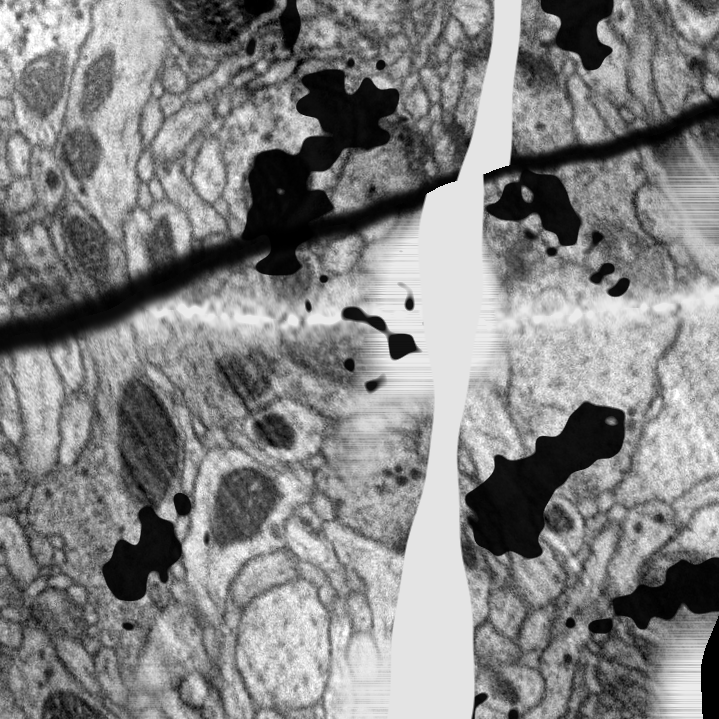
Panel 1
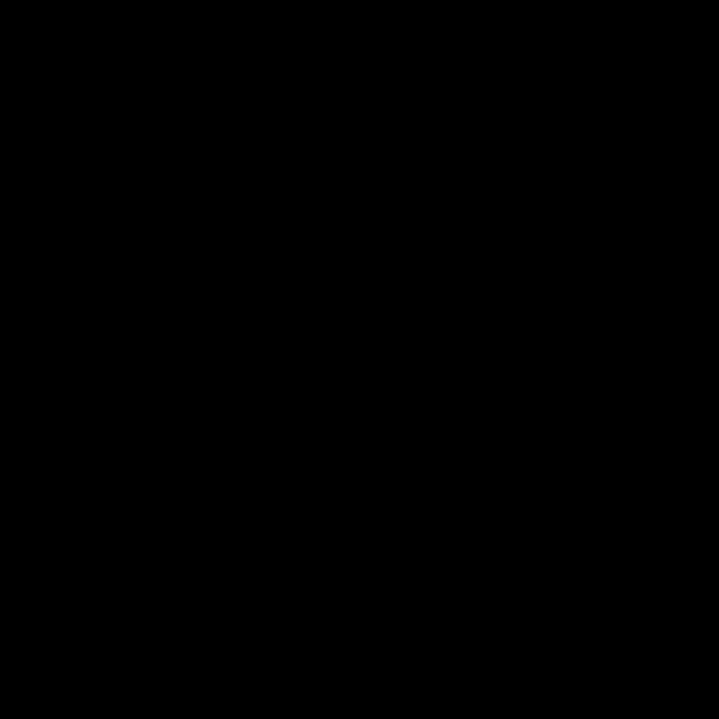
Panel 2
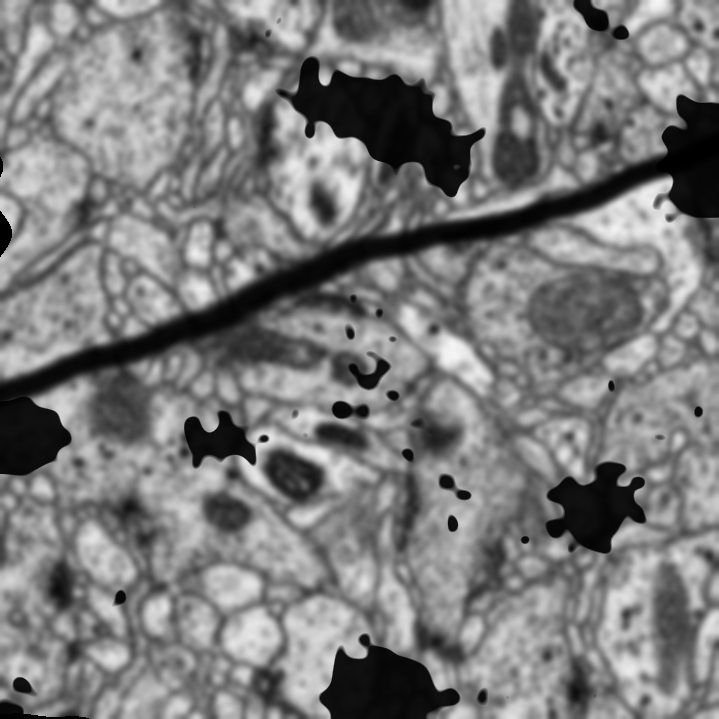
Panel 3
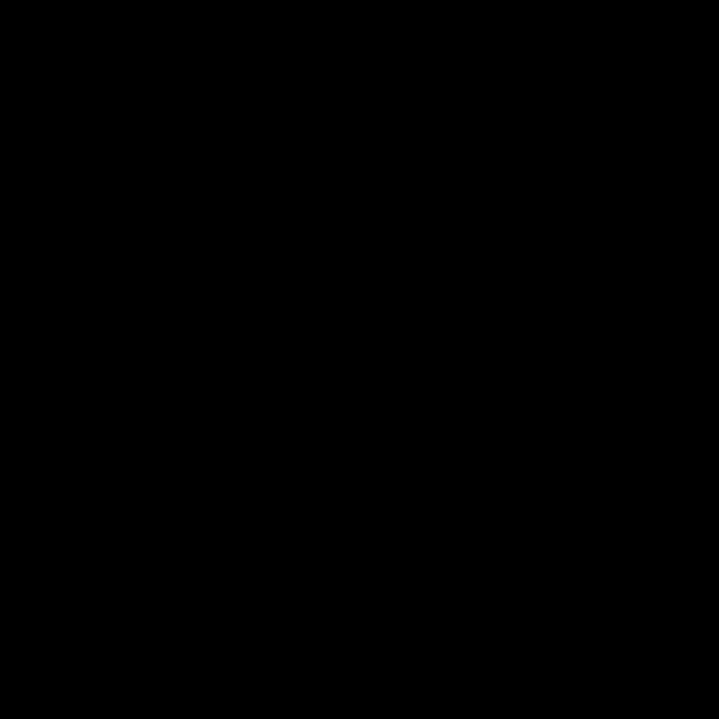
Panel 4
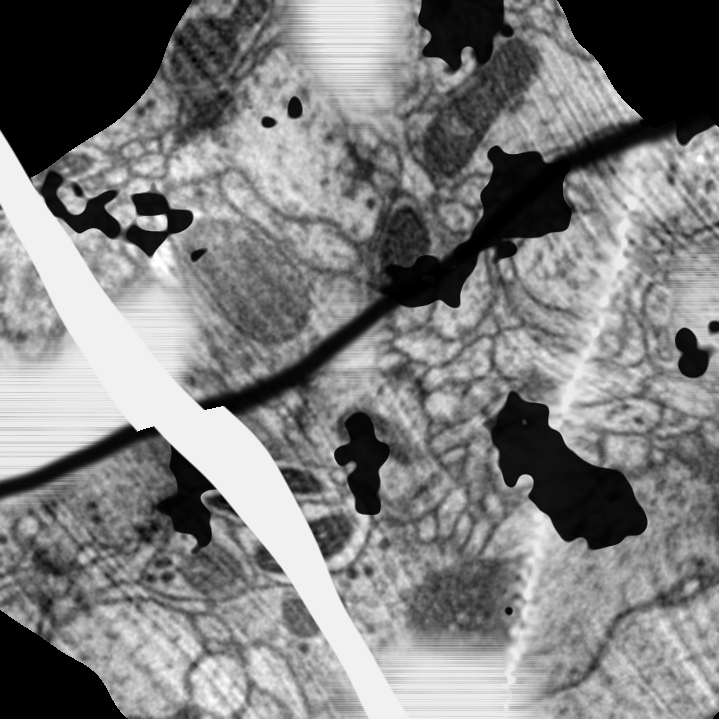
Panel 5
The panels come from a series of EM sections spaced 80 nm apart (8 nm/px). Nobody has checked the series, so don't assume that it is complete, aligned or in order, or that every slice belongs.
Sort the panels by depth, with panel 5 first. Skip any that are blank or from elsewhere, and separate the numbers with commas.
5, 3, 1

